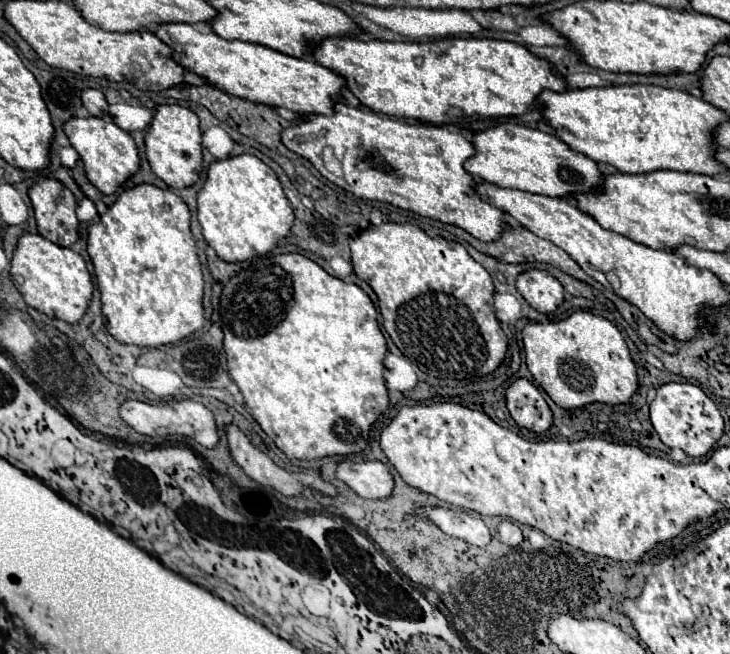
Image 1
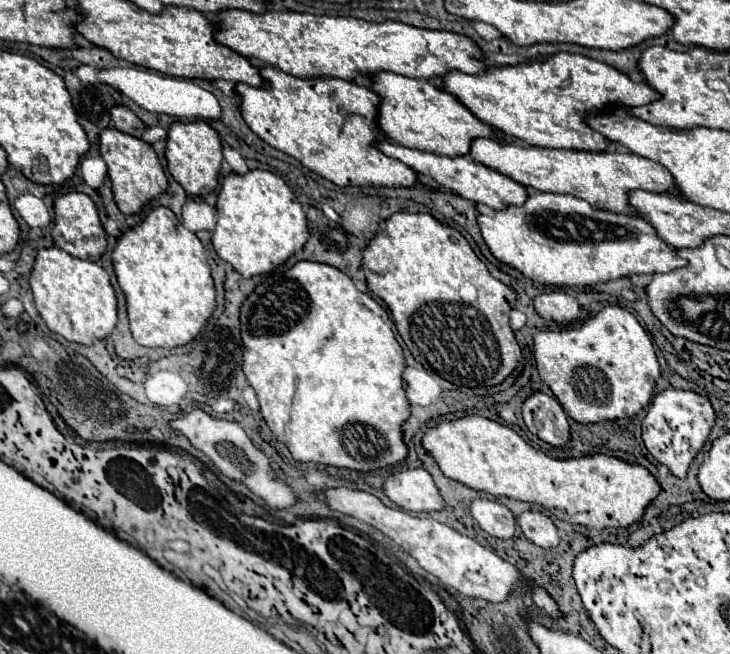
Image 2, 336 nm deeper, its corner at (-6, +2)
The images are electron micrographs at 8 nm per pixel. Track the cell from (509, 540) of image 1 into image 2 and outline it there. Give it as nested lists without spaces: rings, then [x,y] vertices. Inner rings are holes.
[[[524,512],[518,518],[518,526],[520,526],[522,534],[540,548],[556,548],[560,542],[558,530],[546,514]]]

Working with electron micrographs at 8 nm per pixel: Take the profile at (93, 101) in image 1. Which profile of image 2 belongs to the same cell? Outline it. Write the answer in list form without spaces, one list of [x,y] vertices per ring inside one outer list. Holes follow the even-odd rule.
[[[112,106],[110,108],[110,118],[112,118],[112,124],[124,132],[124,134],[130,134],[130,136],[142,136],[146,126],[142,124],[142,120],[126,106]]]

